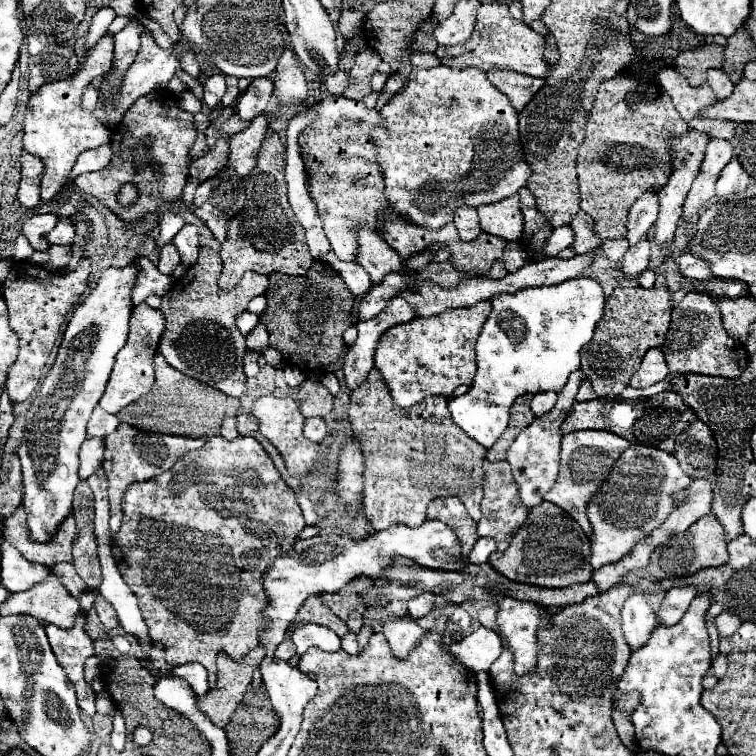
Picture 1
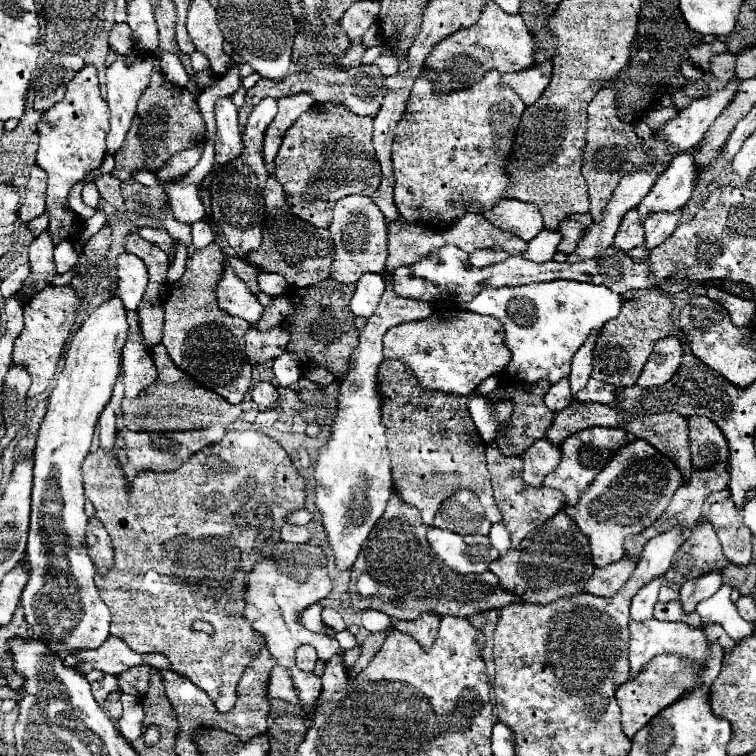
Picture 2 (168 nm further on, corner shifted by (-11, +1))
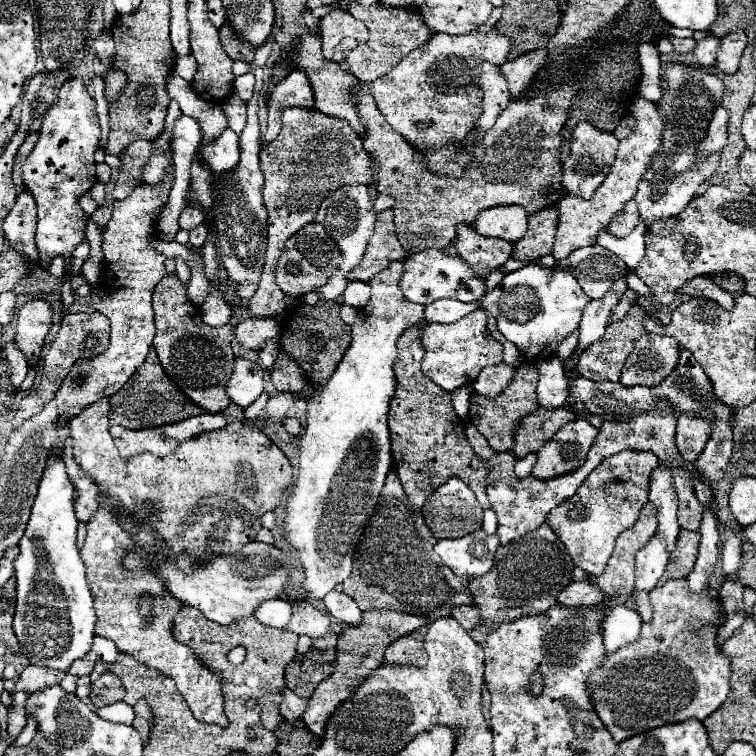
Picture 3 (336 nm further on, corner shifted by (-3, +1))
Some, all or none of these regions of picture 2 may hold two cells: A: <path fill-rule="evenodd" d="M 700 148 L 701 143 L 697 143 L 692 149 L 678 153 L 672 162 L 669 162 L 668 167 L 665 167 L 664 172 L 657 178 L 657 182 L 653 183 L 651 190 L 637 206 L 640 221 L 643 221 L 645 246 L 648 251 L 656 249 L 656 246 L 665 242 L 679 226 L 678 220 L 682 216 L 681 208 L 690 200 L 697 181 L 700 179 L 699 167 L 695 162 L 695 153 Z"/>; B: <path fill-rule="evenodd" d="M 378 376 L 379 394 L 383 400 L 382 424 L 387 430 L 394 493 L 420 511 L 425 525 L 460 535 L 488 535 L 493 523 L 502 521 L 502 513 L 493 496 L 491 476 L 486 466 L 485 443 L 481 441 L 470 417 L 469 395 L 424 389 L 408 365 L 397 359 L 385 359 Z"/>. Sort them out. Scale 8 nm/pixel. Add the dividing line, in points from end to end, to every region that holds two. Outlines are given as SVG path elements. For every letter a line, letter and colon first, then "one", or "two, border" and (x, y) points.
A: two, border (680, 209), (651, 212), (643, 221)
B: two, border (492, 523), (484, 515), (482, 506), (469, 489), (457, 489), (439, 506), (433, 524)

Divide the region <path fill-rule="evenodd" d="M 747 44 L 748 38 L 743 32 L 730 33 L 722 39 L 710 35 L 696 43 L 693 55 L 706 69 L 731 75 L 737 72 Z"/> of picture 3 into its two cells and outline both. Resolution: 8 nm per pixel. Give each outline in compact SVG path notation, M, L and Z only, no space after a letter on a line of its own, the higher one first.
M730 33L720 39L720 49L717 53L714 70L724 74L735 74L740 65L740 59L748 43L746 33Z
M710 35L704 40L698 41L694 47L693 55L699 64L706 69L714 70L717 53L720 49L720 39Z

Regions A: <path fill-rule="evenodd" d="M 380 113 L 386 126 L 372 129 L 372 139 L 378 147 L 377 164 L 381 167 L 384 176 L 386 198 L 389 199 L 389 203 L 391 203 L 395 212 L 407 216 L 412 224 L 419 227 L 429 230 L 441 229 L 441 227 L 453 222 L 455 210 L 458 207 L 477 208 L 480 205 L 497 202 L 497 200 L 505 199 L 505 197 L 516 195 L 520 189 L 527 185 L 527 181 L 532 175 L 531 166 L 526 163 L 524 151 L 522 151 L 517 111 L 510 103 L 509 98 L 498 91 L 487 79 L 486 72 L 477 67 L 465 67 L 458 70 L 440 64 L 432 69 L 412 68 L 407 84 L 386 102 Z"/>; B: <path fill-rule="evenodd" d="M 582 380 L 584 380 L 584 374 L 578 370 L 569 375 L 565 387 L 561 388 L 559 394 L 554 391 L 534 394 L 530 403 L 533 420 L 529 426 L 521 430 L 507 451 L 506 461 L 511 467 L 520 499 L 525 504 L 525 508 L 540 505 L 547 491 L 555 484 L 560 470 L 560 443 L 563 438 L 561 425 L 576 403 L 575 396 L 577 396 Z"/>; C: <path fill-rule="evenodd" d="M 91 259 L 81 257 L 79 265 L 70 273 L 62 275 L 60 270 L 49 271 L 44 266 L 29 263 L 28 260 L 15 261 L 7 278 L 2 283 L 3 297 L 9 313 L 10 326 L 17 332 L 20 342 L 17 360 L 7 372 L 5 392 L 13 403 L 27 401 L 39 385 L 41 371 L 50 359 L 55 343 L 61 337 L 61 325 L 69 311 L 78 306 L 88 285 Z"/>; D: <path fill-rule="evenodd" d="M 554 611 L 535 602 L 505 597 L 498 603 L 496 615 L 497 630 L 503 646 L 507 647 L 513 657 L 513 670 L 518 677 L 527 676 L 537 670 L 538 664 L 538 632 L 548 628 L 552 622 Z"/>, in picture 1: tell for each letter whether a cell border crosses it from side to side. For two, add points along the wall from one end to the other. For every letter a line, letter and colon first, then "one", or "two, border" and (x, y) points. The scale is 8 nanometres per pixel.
A: one
B: two, border (558, 394), (553, 406), (547, 412), (533, 418)
C: one
D: one

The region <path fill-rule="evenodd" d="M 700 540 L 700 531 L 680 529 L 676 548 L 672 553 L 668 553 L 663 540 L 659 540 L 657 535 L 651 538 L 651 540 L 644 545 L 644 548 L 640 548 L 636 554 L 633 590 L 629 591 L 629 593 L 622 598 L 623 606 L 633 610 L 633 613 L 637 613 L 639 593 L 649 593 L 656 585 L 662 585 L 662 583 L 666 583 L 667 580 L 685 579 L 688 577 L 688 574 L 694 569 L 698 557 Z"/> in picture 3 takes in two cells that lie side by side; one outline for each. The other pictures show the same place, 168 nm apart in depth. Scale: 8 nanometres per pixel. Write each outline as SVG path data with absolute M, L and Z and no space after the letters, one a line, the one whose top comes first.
M680 529L676 548L670 553L668 565L662 573L659 585L667 580L685 579L694 569L698 557L699 542L701 540L700 531Z
M655 535L644 548L640 548L635 559L635 579L633 590L622 598L623 606L637 613L639 593L649 593L659 585L662 573L668 565L670 553L665 549L665 542Z

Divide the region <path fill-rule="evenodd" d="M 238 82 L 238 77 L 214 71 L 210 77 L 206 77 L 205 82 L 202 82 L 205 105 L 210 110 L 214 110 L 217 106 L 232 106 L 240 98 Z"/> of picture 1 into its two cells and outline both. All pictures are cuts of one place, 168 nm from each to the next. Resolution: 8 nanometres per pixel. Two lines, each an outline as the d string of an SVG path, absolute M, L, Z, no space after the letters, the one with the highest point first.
M214 71L210 77L206 77L202 82L204 88L204 103L210 110L221 106L223 94L226 91L226 75Z
M226 76L226 91L222 98L222 107L232 106L232 104L240 98L238 87L239 78L235 76Z

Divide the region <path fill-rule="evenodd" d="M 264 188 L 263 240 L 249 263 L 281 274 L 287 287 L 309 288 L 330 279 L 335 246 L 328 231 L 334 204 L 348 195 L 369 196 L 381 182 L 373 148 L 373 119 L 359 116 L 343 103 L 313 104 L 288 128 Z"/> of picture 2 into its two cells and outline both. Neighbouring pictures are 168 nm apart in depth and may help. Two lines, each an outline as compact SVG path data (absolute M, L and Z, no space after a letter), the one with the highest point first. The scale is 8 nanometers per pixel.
M343 103L313 104L286 131L271 170L281 182L291 213L312 226L328 228L332 222L334 204L340 198L348 195L371 197L381 182L380 163L373 148L373 119L355 114Z
M276 175L268 177L264 188L265 223L263 240L256 252L249 255L249 263L265 272L281 274L287 287L309 288L330 279L335 246L328 228L312 226L296 218L286 202L286 196Z

